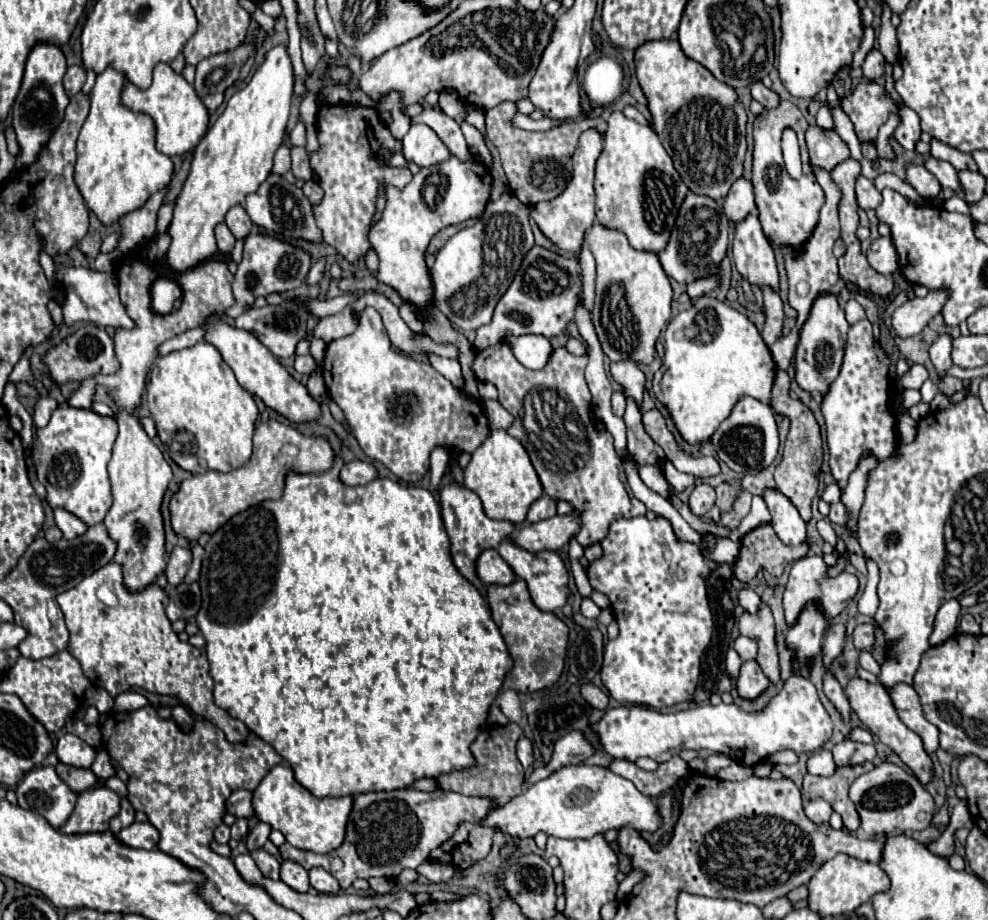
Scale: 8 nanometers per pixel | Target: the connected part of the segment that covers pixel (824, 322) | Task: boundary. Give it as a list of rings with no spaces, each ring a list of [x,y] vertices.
[[[826,294],[824,298],[820,298],[820,302],[816,302],[816,306],[812,306],[812,314],[800,332],[800,342],[796,350],[796,382],[802,390],[818,392],[820,396],[828,392],[842,366],[848,326],[850,324],[846,322],[844,310],[840,308],[836,296]]]

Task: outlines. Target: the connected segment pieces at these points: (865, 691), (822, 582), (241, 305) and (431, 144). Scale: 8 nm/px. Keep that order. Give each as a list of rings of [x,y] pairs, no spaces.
[[[852,678],[846,686],[846,696],[848,696],[848,702],[852,706],[852,710],[856,712],[856,716],[862,720],[862,724],[866,724],[866,728],[878,738],[882,740],[888,748],[892,748],[902,760],[906,766],[910,766],[916,774],[916,778],[920,782],[928,782],[930,776],[932,776],[932,762],[922,746],[922,740],[916,732],[912,732],[896,714],[894,706],[892,706],[892,700],[888,698],[888,692],[882,684],[870,684],[862,678]]]
[[[815,555],[800,558],[800,560],[796,560],[792,564],[792,570],[790,570],[790,576],[788,576],[788,584],[784,588],[782,602],[784,602],[786,622],[788,622],[788,626],[792,626],[798,620],[798,614],[802,612],[802,608],[806,604],[816,604],[824,612],[824,616],[828,620],[832,620],[834,616],[838,616],[848,606],[848,602],[854,598],[856,592],[858,592],[858,578],[854,574],[840,572],[838,576],[830,578],[827,576],[827,565],[822,556]]]
[[[250,234],[244,244],[242,262],[238,264],[238,270],[234,274],[232,292],[234,292],[236,304],[226,310],[226,316],[232,316],[232,318],[240,316],[244,310],[252,308],[254,300],[260,296],[266,296],[272,292],[280,294],[286,290],[300,288],[306,282],[310,266],[312,266],[312,262],[310,262],[310,254],[306,250],[292,246],[288,242],[282,242],[278,238],[266,236],[266,234]]]
[[[426,124],[410,126],[408,134],[402,138],[402,154],[406,160],[416,162],[418,166],[432,166],[450,158],[444,142]]]

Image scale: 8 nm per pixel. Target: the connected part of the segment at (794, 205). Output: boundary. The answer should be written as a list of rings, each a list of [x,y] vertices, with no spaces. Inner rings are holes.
[[[780,102],[778,108],[766,110],[754,120],[754,170],[752,170],[752,184],[754,184],[754,196],[758,206],[758,218],[762,224],[762,230],[770,244],[776,244],[780,248],[788,246],[794,250],[800,250],[808,238],[812,236],[816,224],[818,224],[818,212],[824,206],[824,190],[816,182],[816,176],[808,162],[808,150],[804,142],[804,132],[808,130],[808,122],[804,114],[792,104],[792,102]],[[786,128],[792,128],[798,136],[800,154],[802,154],[802,178],[792,180],[784,168],[782,160],[782,148],[780,138]]]

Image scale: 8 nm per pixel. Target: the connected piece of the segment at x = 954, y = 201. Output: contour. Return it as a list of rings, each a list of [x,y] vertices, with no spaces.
[[[952,196],[944,202],[944,208],[950,212],[960,212],[960,214],[968,214],[968,204],[964,202],[962,196]]]

